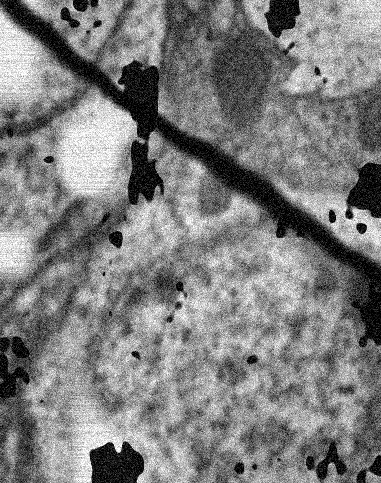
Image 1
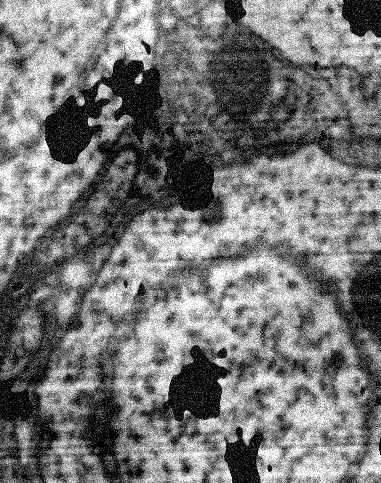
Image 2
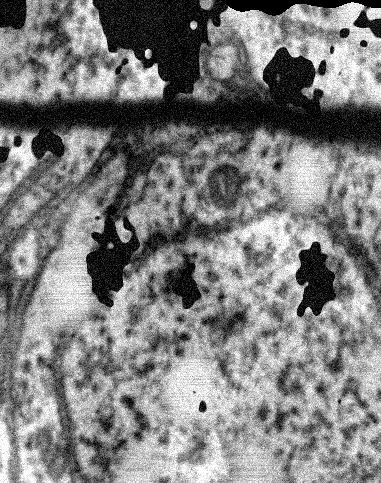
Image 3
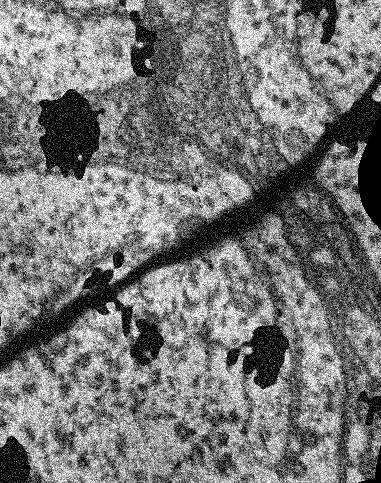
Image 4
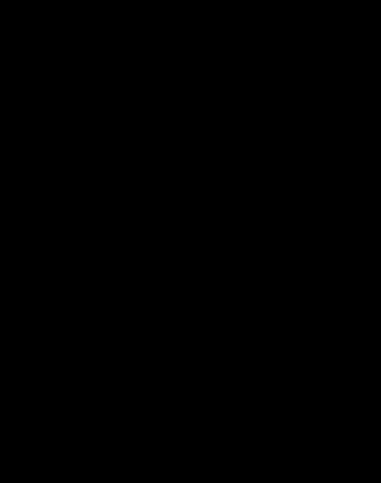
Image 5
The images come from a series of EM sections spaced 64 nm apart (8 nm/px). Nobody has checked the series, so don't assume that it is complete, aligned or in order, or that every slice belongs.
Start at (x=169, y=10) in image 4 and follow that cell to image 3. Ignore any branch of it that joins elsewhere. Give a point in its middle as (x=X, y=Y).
(x=220, y=63)

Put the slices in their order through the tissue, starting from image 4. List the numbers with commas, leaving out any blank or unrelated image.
4, 3, 1, 2

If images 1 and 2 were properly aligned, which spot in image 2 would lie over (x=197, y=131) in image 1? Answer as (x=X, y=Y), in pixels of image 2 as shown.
(x=195, y=124)

